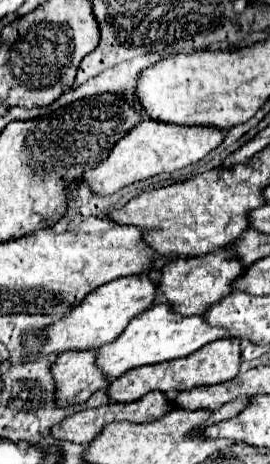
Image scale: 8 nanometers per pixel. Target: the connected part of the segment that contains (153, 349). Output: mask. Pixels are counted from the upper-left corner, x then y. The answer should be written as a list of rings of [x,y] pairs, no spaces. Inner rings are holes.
[[[161,301],[161,303],[155,303],[151,309],[143,311],[139,317],[135,317],[131,321],[131,325],[127,325],[127,329],[115,341],[99,347],[97,349],[97,365],[113,381],[119,375],[127,373],[129,369],[187,357],[193,351],[201,349],[203,345],[223,339],[223,337],[227,337],[227,329],[211,327],[201,315],[181,317],[179,313],[175,313],[171,309],[169,303]]]

